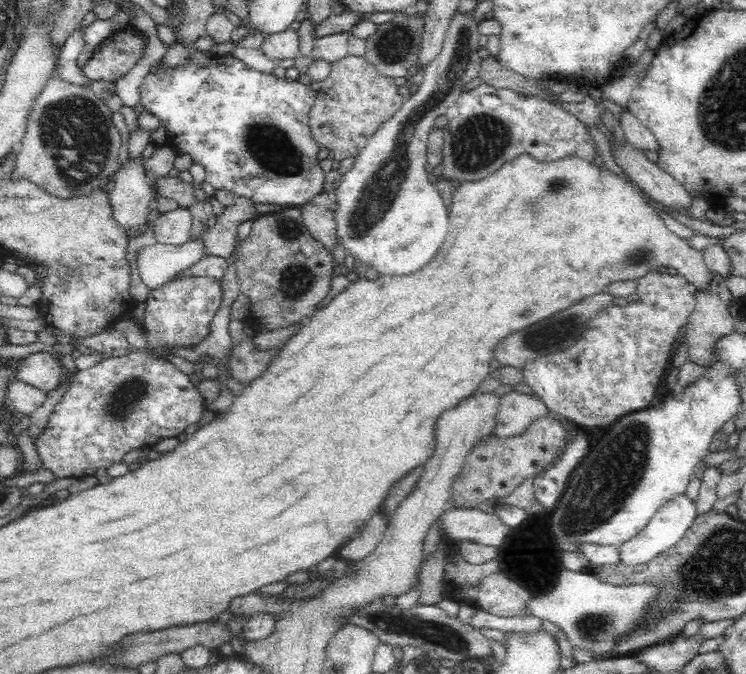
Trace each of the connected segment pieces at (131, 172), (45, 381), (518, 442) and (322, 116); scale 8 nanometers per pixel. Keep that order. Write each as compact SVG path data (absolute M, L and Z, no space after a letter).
M140 157L130 159L119 167L109 187L115 219L136 236L146 234L147 216L151 212L149 202L154 198L140 160Z
M36 352L16 362L16 377L45 393L61 384L66 372L54 355Z
M542 418L532 422L528 430L518 436L499 440L496 436L485 437L475 449L468 454L460 475L455 480L455 488L451 500L452 506L474 507L474 502L483 502L494 497L510 495L527 477L536 477L545 466L554 462L560 446L564 446L566 438L570 438L562 425L564 422L554 418Z
M346 55L336 64L331 65L328 76L315 91L315 99L309 110L309 127L314 142L319 149L328 150L328 158L341 161L352 156L354 158L366 137L390 115L393 115L404 101L398 93L398 84L392 77L381 75L364 57Z

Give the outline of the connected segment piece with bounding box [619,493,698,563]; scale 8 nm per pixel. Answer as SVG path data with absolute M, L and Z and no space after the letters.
M684 493L674 494L673 497L666 499L662 505L656 509L647 523L632 538L625 540L619 545L620 559L626 563L639 563L649 561L654 555L660 554L663 550L674 546L687 531L687 528L698 516L698 507L692 498Z

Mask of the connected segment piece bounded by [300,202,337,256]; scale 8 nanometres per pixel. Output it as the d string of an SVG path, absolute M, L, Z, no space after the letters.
M309 202L300 206L300 210L308 233L322 245L328 255L332 256L337 247L332 212Z

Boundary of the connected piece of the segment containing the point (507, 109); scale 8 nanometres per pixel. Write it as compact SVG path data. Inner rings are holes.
M480 84L476 88L458 95L454 104L446 110L448 122L443 130L443 160L441 162L442 177L448 181L478 182L482 178L492 176L507 162L527 154L536 162L554 162L576 156L590 164L600 156L600 148L588 127L560 104L551 103L544 98L521 92L512 87L493 87Z

